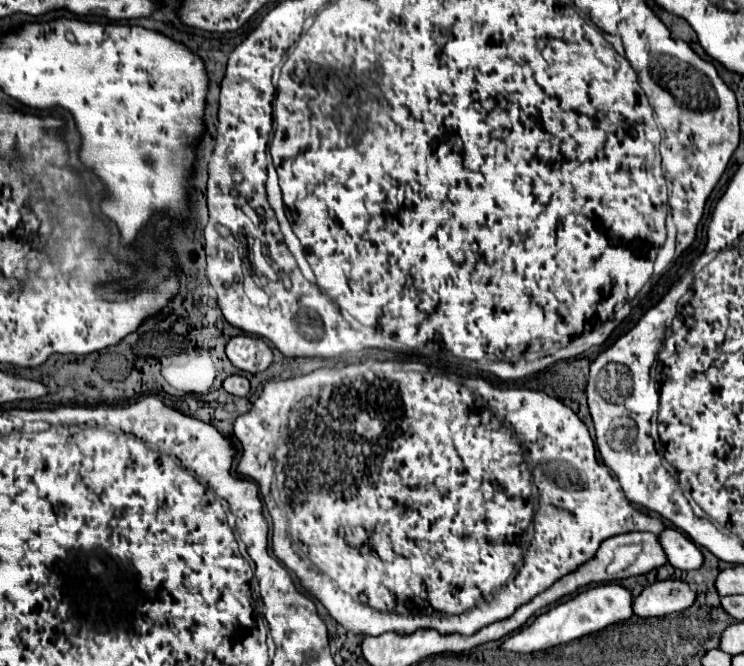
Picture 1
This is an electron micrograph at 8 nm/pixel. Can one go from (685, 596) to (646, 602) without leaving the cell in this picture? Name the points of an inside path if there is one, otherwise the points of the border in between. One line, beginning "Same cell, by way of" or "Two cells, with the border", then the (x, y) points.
Same cell, by way of (665, 601)

